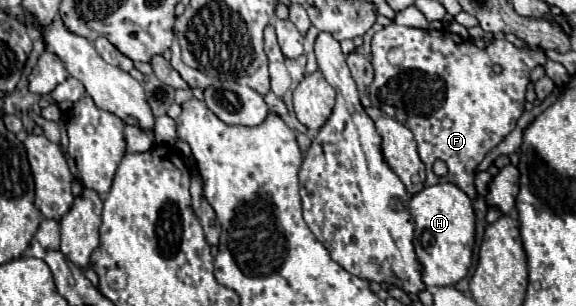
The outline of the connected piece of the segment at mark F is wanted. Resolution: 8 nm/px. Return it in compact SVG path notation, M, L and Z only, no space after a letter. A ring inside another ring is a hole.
M390 23L372 37L374 81L368 87L368 97L374 107L382 109L392 119L398 119L414 133L420 159L426 165L426 185L454 183L470 199L476 199L474 171L486 153L496 147L510 131L514 131L516 121L524 113L524 93L526 85L530 83L530 73L542 63L546 63L546 55L542 51L516 47L506 39L492 39L484 49L478 49L474 43L464 41L446 29L430 31ZM494 63L502 67L502 73L492 71ZM436 159L442 159L448 165L446 177L436 177L432 173Z

